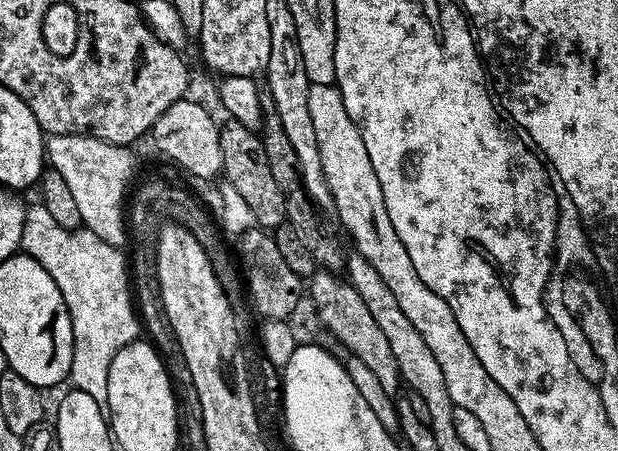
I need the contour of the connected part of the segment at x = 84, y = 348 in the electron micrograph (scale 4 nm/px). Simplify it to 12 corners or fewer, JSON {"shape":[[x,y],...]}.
{"shape":[[25,208],[20,249],[70,311],[71,384],[107,414],[142,321],[125,254]]}

